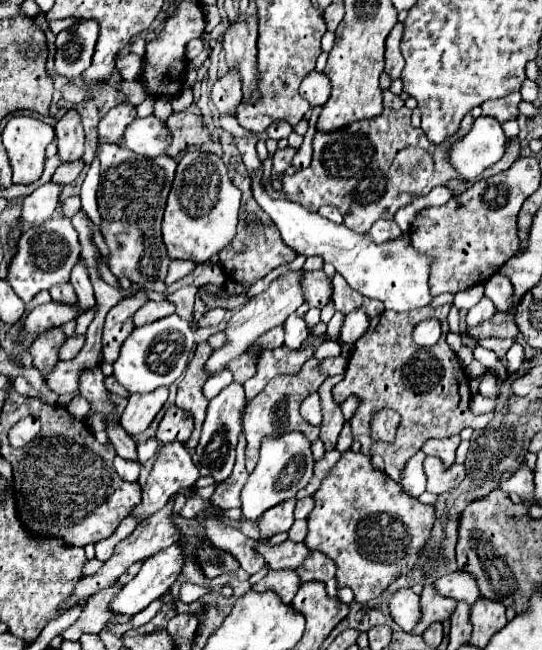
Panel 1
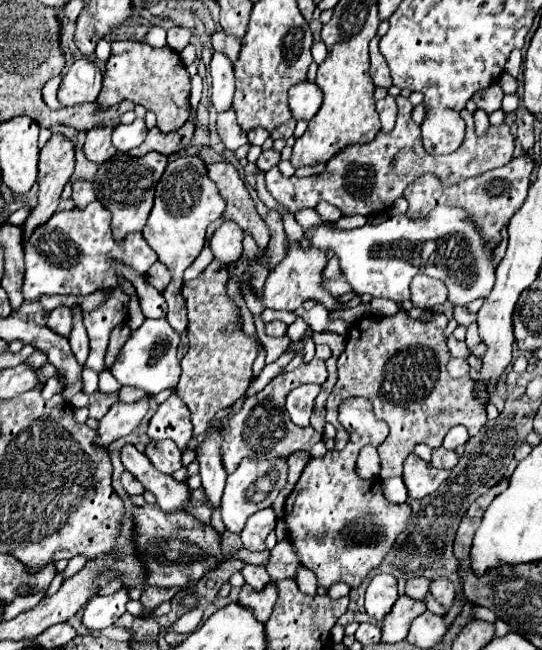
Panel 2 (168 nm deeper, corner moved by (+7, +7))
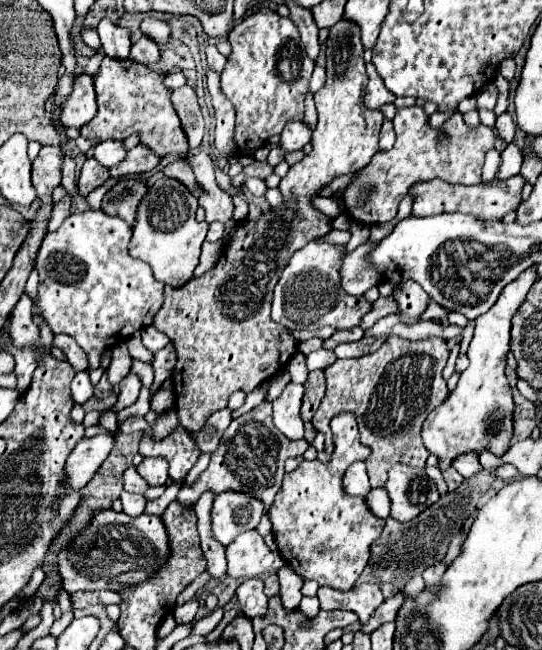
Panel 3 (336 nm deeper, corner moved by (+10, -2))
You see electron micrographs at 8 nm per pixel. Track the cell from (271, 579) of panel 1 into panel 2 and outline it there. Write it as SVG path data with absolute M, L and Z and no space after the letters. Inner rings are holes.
M268 583L268 587L264 587L260 591L244 585L240 589L238 603L252 607L256 619L262 619L266 623L266 619L272 615L272 609L276 605L276 599L278 599L278 587L274 583Z

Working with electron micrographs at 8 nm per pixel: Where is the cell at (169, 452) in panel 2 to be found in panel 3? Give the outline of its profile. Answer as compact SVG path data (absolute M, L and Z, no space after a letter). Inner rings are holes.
M145 458L141 464L137 464L139 476L149 486L163 486L167 482L167 464L161 458Z

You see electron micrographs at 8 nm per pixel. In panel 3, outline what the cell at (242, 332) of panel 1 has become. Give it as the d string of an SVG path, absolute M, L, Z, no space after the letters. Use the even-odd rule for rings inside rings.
M313 240L305 248L297 250L283 270L281 280L275 286L271 318L291 330L315 330L333 326L337 330L351 330L361 324L361 318L373 308L365 296L349 296L341 288L341 264L345 258L345 246Z

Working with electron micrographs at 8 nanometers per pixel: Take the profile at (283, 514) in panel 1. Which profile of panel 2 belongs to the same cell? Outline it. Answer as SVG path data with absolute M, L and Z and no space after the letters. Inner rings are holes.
M266 507L262 511L256 511L248 517L244 529L242 529L242 543L250 551L264 551L264 539L270 531L276 527L276 511L272 507Z

